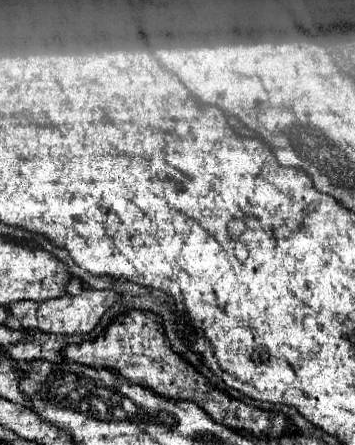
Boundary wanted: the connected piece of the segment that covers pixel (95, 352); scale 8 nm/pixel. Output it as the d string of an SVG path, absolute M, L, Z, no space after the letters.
M128 311L120 315L110 327L96 337L96 341L82 341L80 345L66 345L62 349L64 357L74 363L84 363L90 367L110 367L130 383L140 383L154 393L168 399L190 399L198 403L216 423L224 423L224 413L230 409L230 397L208 385L206 377L190 365L180 353L172 351L170 341L162 329L162 321L150 311Z

